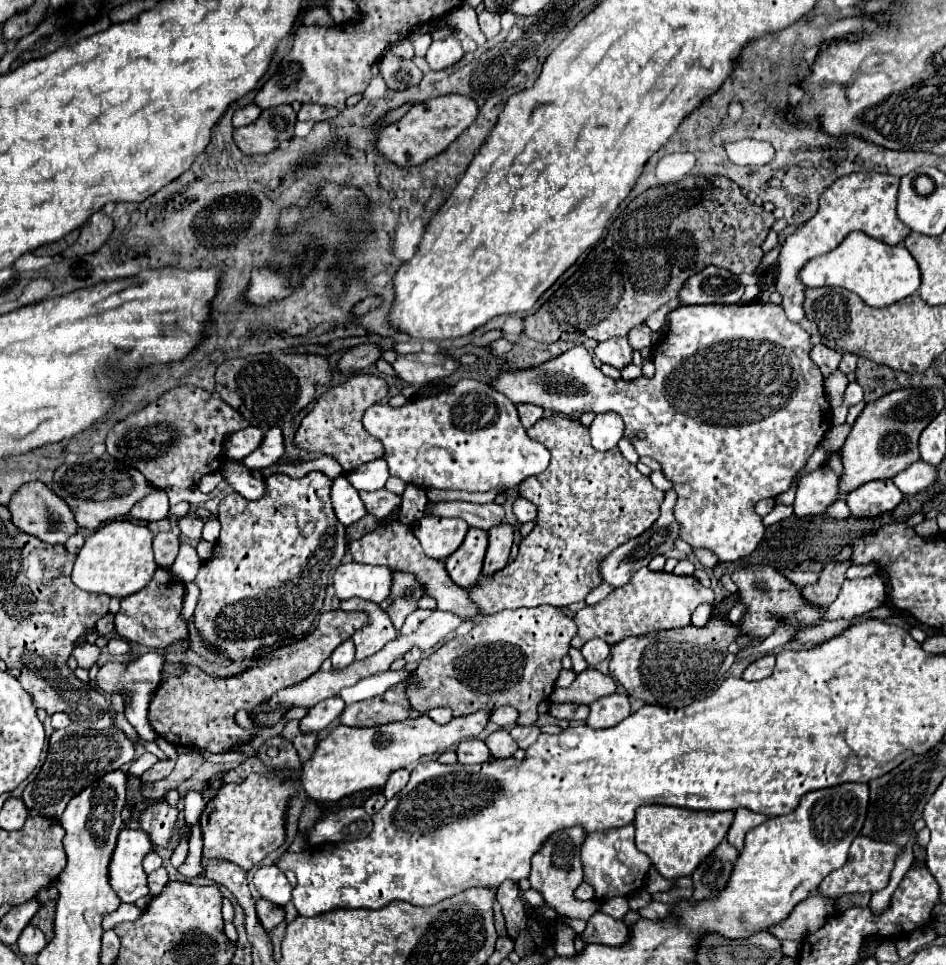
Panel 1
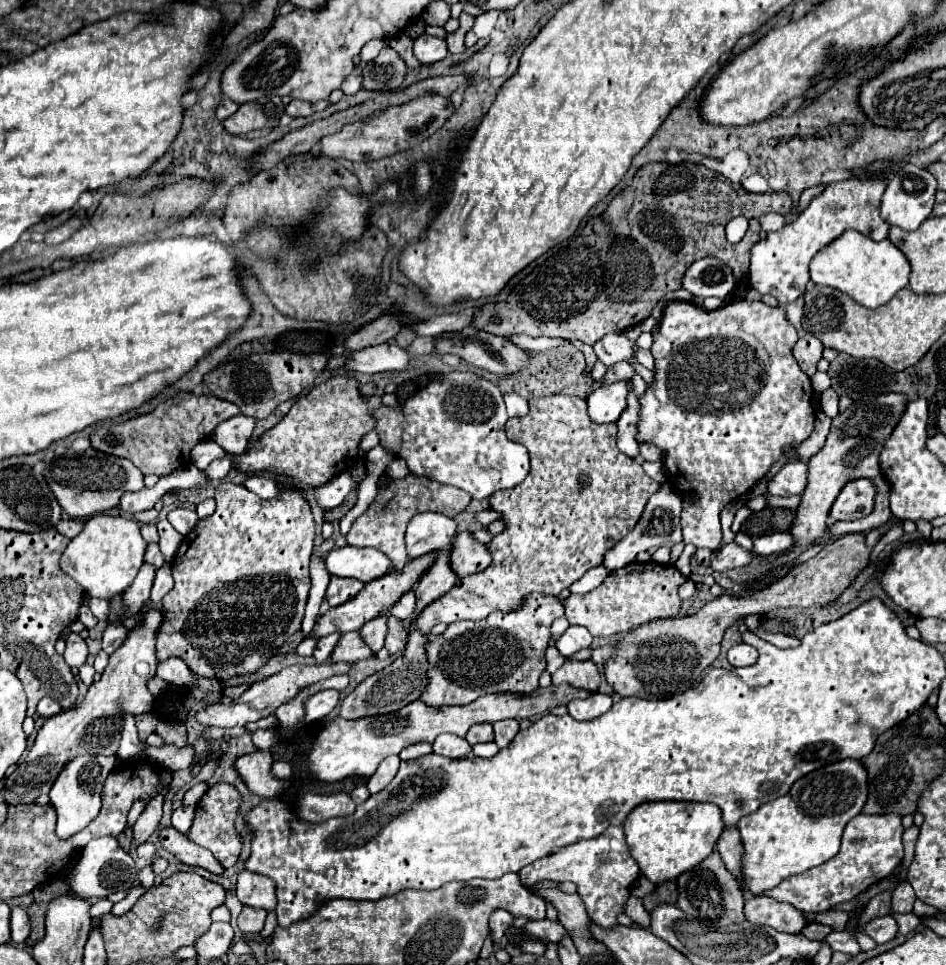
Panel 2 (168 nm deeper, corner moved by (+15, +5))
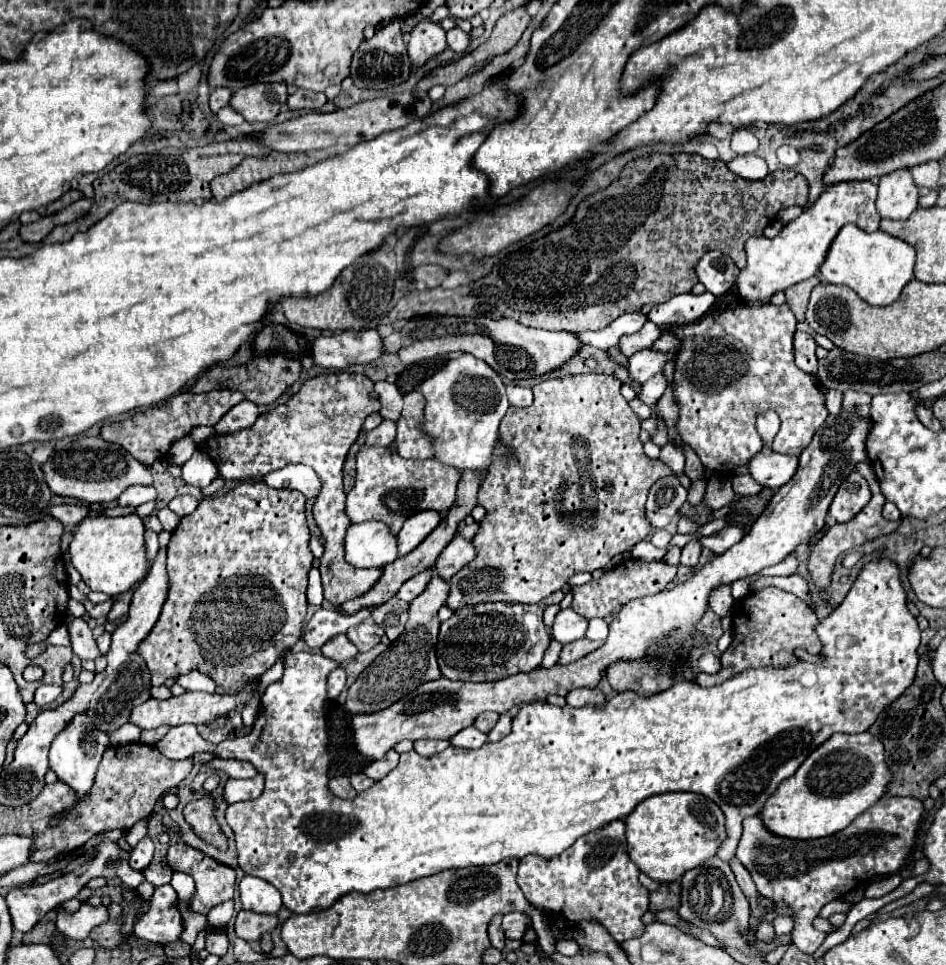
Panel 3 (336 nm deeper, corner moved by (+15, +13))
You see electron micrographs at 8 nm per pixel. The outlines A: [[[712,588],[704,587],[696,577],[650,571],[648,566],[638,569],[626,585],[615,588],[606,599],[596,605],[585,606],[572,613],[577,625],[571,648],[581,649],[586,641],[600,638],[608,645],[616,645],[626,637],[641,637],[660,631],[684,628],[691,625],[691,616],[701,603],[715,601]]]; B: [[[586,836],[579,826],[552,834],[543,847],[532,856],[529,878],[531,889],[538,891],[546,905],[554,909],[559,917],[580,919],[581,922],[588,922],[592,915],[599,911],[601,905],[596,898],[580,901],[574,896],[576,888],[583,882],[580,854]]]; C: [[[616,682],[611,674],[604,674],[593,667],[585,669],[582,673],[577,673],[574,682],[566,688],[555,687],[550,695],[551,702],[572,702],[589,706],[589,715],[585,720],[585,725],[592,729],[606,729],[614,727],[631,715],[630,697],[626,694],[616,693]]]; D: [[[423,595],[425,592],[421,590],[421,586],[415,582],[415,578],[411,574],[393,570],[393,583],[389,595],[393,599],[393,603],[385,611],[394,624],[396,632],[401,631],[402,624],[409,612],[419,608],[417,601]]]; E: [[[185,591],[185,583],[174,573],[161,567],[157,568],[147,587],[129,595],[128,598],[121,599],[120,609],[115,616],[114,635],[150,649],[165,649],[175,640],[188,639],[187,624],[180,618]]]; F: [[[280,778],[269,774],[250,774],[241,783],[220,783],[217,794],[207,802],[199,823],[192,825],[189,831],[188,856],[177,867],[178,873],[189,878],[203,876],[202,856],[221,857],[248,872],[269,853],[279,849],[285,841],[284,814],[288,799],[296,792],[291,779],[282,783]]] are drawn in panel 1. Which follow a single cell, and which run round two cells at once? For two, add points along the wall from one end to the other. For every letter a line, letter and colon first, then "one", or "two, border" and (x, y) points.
A: one
B: one
C: two, border (615, 692), (597, 698), (589, 706)
D: one
E: one
F: two, border (199, 823), (202, 833), (203, 855)

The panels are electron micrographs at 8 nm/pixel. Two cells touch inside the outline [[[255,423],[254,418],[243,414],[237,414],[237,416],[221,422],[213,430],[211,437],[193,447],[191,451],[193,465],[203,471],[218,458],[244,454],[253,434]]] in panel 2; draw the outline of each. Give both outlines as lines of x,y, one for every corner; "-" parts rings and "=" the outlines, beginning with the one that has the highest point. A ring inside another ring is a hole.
237,414
237,416
233,416
233,418
229,418
229,420
225,420
216,426
209,438
232,457
240,456
248,447
255,423
254,418
=
208,438
193,447
191,456
193,465
197,466
198,470
203,471
211,462
218,458
225,458
225,456
229,456
229,453
226,453
226,450
222,449
216,442

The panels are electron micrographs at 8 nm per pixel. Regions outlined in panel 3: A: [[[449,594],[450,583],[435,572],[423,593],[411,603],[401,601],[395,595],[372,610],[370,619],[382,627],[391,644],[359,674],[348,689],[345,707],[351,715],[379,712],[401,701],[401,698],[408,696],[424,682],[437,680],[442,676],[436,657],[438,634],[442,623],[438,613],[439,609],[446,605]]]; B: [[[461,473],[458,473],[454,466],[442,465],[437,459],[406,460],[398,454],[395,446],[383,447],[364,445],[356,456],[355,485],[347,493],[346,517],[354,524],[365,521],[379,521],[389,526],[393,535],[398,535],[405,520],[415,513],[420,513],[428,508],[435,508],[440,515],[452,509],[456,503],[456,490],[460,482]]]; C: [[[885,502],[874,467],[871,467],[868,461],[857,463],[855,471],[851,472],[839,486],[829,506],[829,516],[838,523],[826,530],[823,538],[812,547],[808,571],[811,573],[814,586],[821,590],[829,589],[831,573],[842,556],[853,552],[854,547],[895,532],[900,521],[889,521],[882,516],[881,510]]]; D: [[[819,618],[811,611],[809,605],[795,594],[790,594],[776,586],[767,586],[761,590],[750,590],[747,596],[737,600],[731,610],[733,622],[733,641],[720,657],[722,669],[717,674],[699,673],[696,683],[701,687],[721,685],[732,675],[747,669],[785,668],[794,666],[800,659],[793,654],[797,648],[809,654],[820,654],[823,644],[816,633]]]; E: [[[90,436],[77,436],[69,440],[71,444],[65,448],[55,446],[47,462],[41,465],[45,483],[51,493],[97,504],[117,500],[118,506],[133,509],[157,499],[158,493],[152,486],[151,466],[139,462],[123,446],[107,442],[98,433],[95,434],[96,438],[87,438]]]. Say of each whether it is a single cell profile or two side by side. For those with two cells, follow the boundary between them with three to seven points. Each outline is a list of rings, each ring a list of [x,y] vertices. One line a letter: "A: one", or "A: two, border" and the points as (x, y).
A: two, border (410, 603), (404, 628), (391, 643)
B: one
C: two, border (855, 471), (858, 471), (864, 477), (871, 496), (857, 513), (848, 520), (838, 523)
D: one
E: two, border (151, 485), (129, 485), (118, 496), (118, 499)

